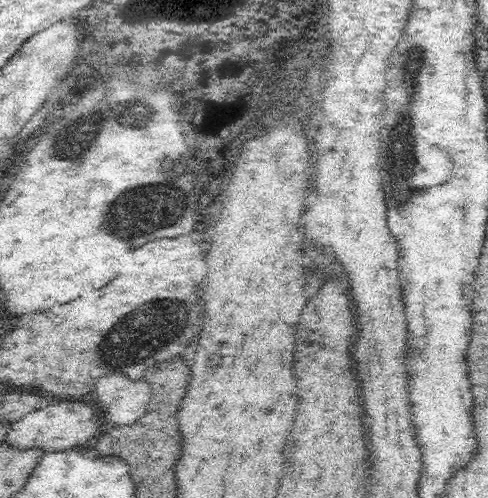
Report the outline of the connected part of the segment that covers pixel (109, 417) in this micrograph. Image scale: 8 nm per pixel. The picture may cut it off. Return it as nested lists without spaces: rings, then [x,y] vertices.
[[[122,371],[99,376],[95,382],[94,392],[98,396],[100,407],[104,410],[105,421],[110,421],[112,425],[132,425],[147,413],[154,398],[154,391],[144,377],[130,378],[129,374]]]

